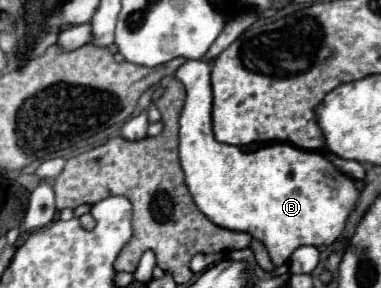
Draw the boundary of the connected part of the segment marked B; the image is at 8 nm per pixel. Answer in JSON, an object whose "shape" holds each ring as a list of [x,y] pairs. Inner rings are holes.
{"shape":[[[187,59],[177,71],[179,79],[187,89],[185,107],[181,113],[179,131],[179,157],[185,171],[185,183],[197,203],[197,207],[219,227],[231,231],[247,231],[255,239],[263,241],[269,249],[271,261],[285,265],[291,253],[301,245],[331,245],[343,231],[349,213],[353,211],[359,191],[355,183],[339,173],[333,163],[329,163],[317,151],[295,149],[289,143],[271,143],[257,147],[255,151],[243,151],[237,145],[219,143],[211,131],[211,65],[203,59]]]}

